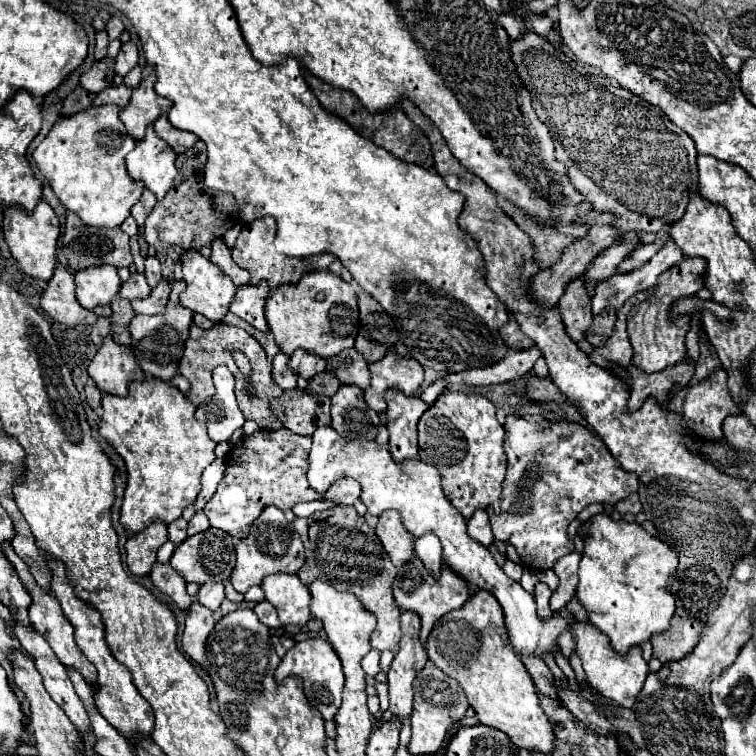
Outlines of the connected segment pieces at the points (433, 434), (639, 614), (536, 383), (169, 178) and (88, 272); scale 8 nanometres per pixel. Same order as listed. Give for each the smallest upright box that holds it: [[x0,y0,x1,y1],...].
[[418,392,506,518],[576,514,678,654],[526,376,566,402],[126,128,178,200],[74,266,120,310]]

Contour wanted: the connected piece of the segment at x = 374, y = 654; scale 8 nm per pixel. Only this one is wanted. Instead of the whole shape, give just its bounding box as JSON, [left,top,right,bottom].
[362,650,380,676]

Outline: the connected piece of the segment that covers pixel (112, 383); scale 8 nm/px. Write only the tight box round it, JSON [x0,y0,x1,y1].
[88,336,144,396]

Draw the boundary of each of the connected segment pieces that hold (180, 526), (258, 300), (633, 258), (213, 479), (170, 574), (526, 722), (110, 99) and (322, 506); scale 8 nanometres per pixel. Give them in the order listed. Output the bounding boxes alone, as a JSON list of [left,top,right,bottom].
[[168,518,188,546],[230,280,270,332],[620,242,662,272],[196,458,226,510],[150,564,194,610],[426,592,554,754],[94,84,132,108],[292,500,334,517]]

